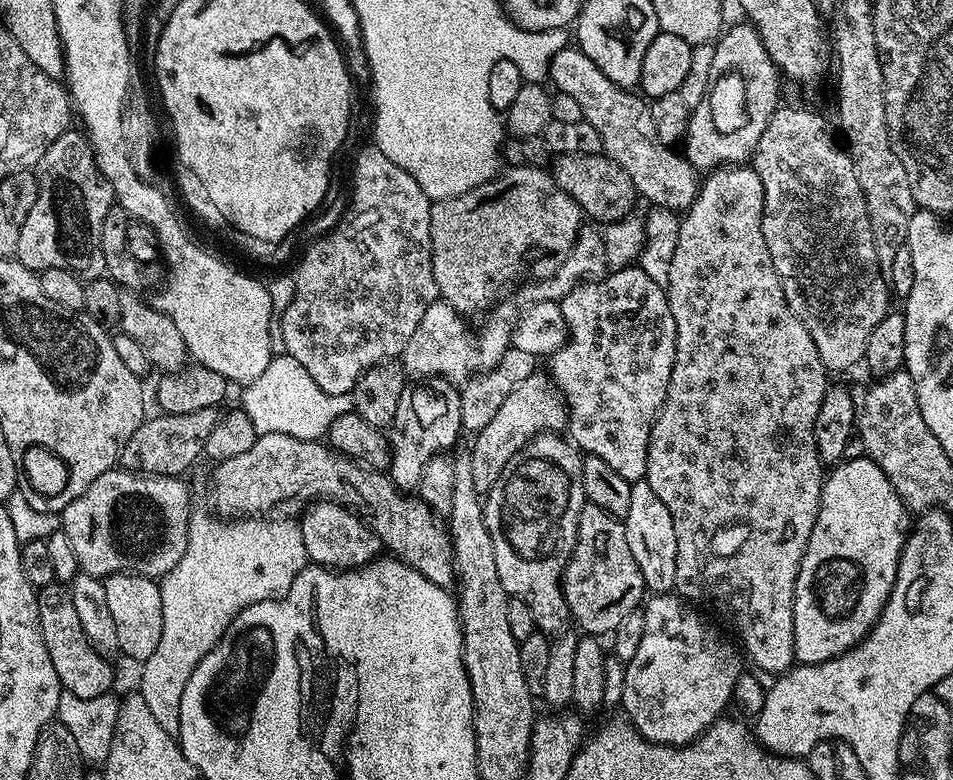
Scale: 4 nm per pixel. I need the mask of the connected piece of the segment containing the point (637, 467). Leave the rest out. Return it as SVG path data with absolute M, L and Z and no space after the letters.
M639 266L618 268L609 273L601 280L573 283L559 297L562 318L568 327L568 343L552 353L550 375L568 406L566 432L571 443L581 453L602 458L602 462L622 474L622 478L635 482L648 475L648 443L674 370L676 327L667 291L649 274Z

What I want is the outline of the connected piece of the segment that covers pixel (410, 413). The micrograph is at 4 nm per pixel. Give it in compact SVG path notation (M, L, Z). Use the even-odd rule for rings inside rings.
M432 378L417 384L420 384L417 388L409 387L402 398L398 398L398 410L390 425L392 462L386 472L401 490L415 489L420 483L426 462L452 450L448 448L454 447L456 439L462 436L462 410L457 385L443 378Z

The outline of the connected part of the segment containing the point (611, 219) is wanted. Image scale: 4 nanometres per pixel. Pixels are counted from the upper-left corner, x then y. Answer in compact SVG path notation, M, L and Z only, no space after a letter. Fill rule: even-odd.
M582 154L557 155L550 168L550 175L556 179L556 184L566 194L570 194L578 202L581 213L585 217L593 216L601 220L604 226L612 226L628 218L632 207L638 202L634 183L618 163L609 156L583 156ZM556 160L556 165L555 164ZM553 167L553 168L552 168Z

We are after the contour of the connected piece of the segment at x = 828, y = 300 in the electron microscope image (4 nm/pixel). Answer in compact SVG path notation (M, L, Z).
M777 107L776 112L770 118L766 130L762 130L762 138L758 142L754 153L754 167L758 178L762 178L762 190L764 191L764 217L762 218L762 232L766 238L766 250L770 250L770 262L774 262L774 270L780 279L780 285L784 291L786 302L790 310L806 326L810 338L814 338L814 346L818 350L820 360L825 369L852 368L863 361L866 354L866 346L870 342L870 334L878 322L890 310L890 285L886 279L886 273L878 266L878 254L874 250L874 234L870 226L870 214L866 210L866 198L862 194L862 186L858 186L858 174L854 174L852 157L842 147L841 141L832 137L828 124L816 112L808 108L784 108Z

